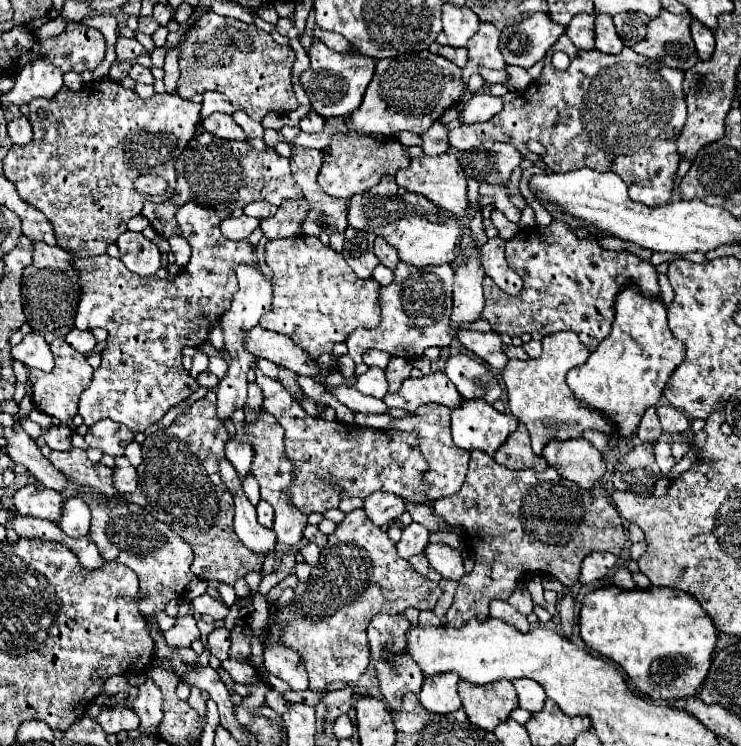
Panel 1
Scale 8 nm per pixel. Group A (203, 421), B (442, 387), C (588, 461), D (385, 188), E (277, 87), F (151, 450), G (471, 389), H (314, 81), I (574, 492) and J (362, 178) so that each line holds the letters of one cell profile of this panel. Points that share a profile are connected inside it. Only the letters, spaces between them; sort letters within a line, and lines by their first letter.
A F
B
C
D
E
G
H
I
J

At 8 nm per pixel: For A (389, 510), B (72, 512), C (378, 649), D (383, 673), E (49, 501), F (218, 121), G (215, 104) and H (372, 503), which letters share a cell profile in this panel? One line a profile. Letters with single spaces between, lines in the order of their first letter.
A H
B
C
D
E
F
G

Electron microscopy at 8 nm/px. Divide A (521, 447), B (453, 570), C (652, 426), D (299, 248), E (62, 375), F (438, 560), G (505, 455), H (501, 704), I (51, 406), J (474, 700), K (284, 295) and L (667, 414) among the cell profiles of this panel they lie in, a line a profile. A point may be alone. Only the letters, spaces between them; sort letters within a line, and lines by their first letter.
A G
B F
C
D K
E I
H J
L

